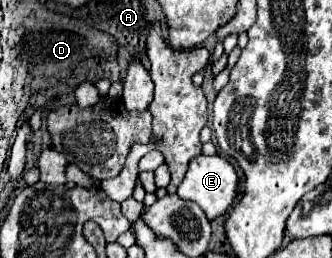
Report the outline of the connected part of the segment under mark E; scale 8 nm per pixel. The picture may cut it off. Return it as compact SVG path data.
M201 154L201 156L197 156L197 158L191 160L187 176L179 184L177 194L183 200L197 202L203 208L203 212L207 214L207 218L215 220L217 216L225 214L227 208L237 200L237 194L239 194L239 176L235 172L235 168L225 158L221 158L219 154L215 154L215 156Z

